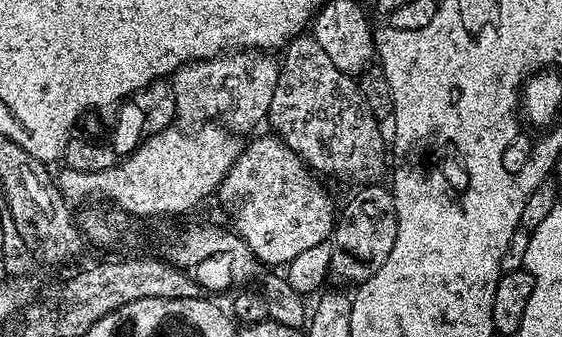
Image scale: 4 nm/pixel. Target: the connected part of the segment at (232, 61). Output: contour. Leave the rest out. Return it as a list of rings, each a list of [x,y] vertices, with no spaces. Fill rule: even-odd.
[[[246,49],[208,57],[205,61],[191,61],[171,77],[177,116],[182,122],[193,121],[185,123],[218,121],[231,133],[252,134],[252,129],[268,118],[278,79],[279,61],[269,51]]]

